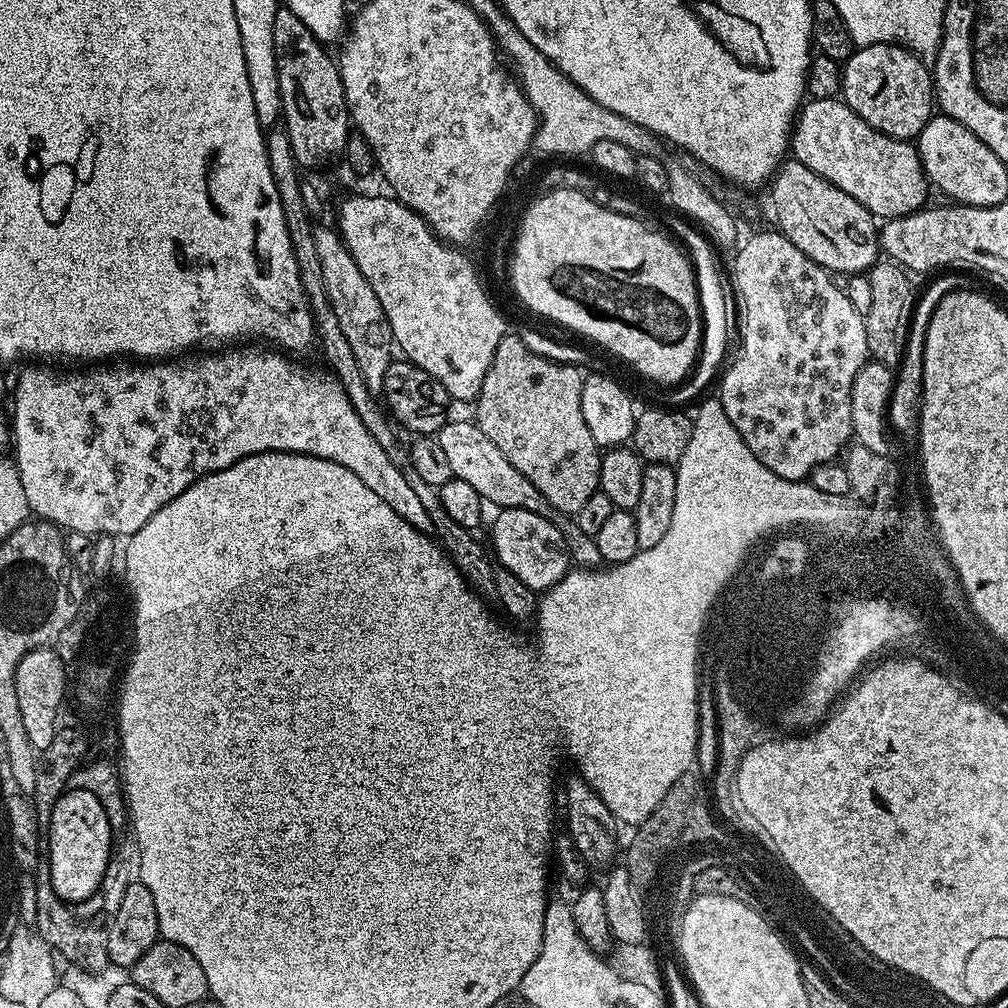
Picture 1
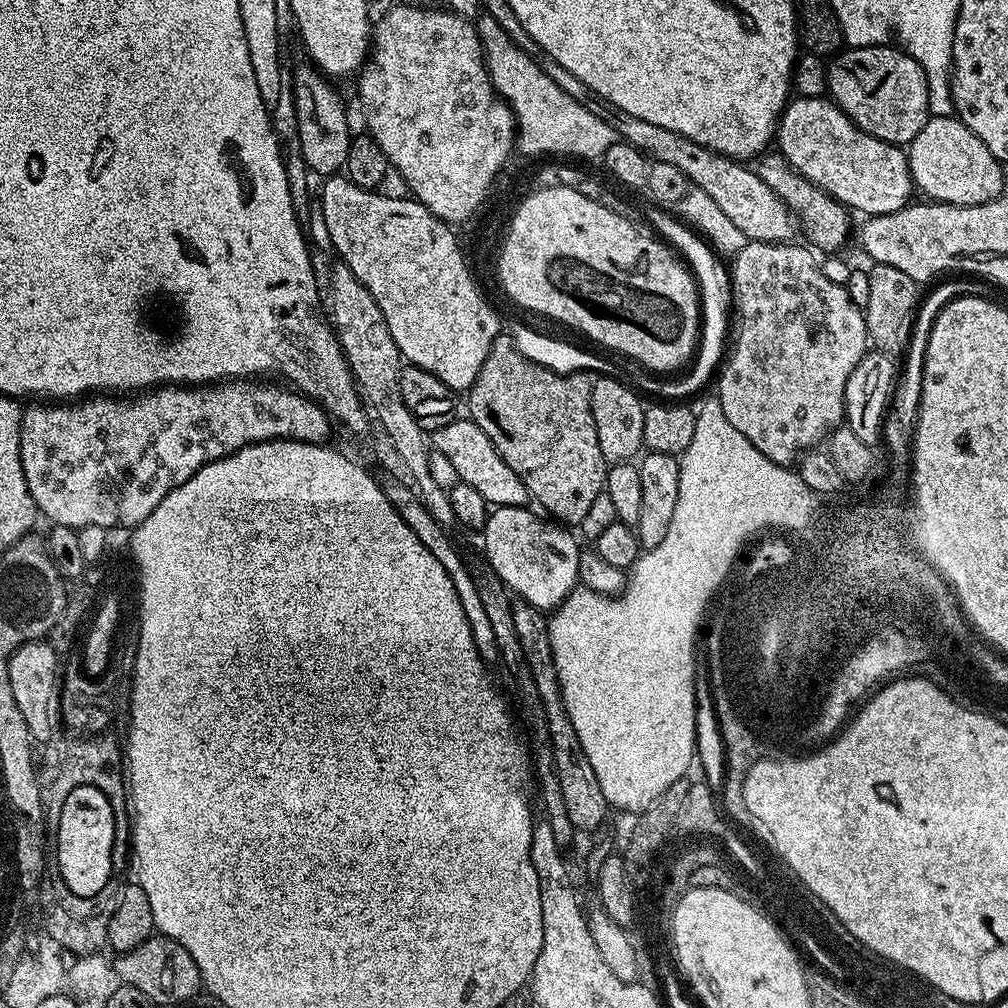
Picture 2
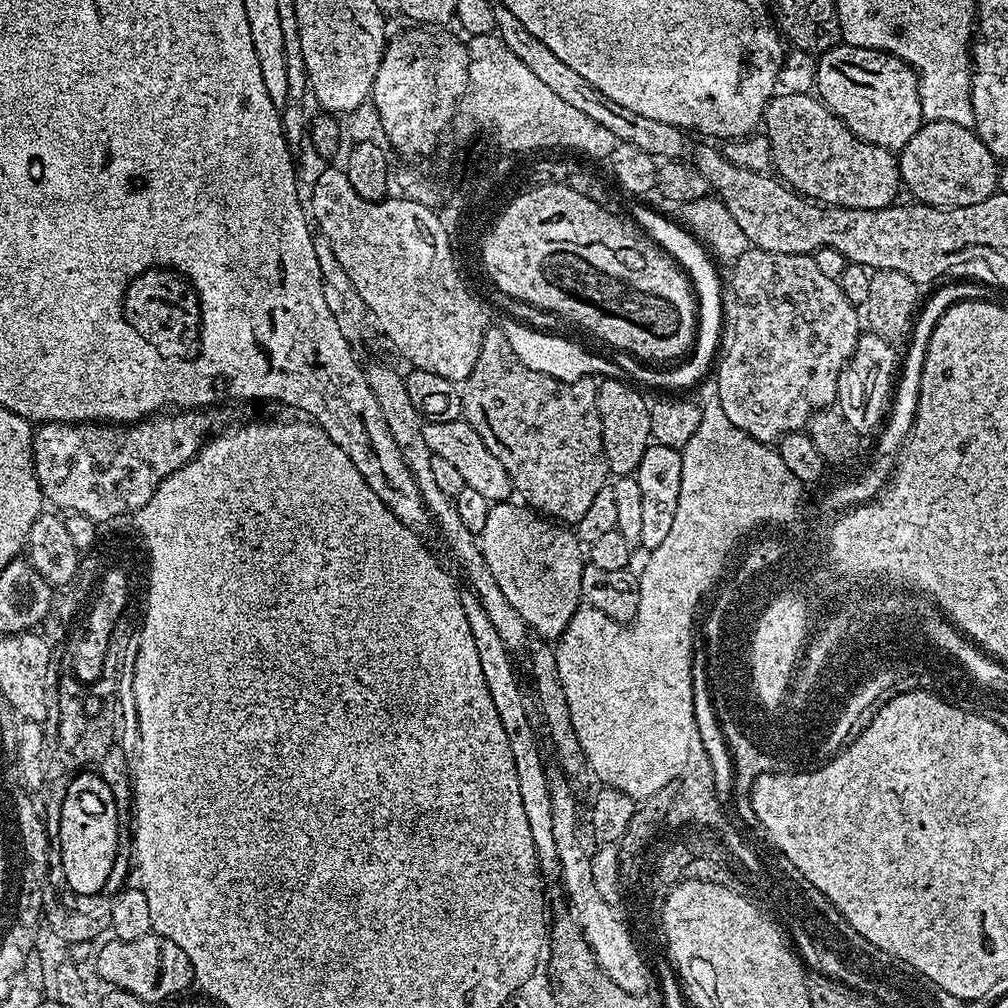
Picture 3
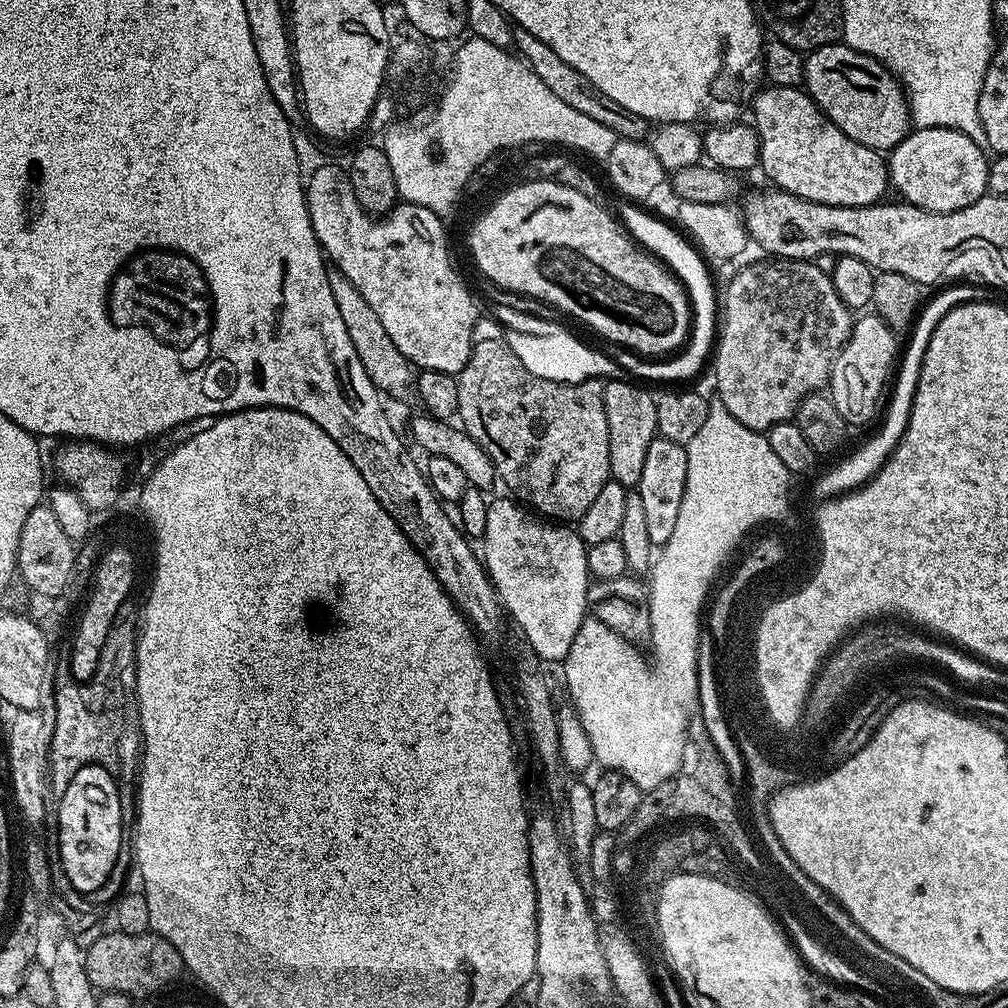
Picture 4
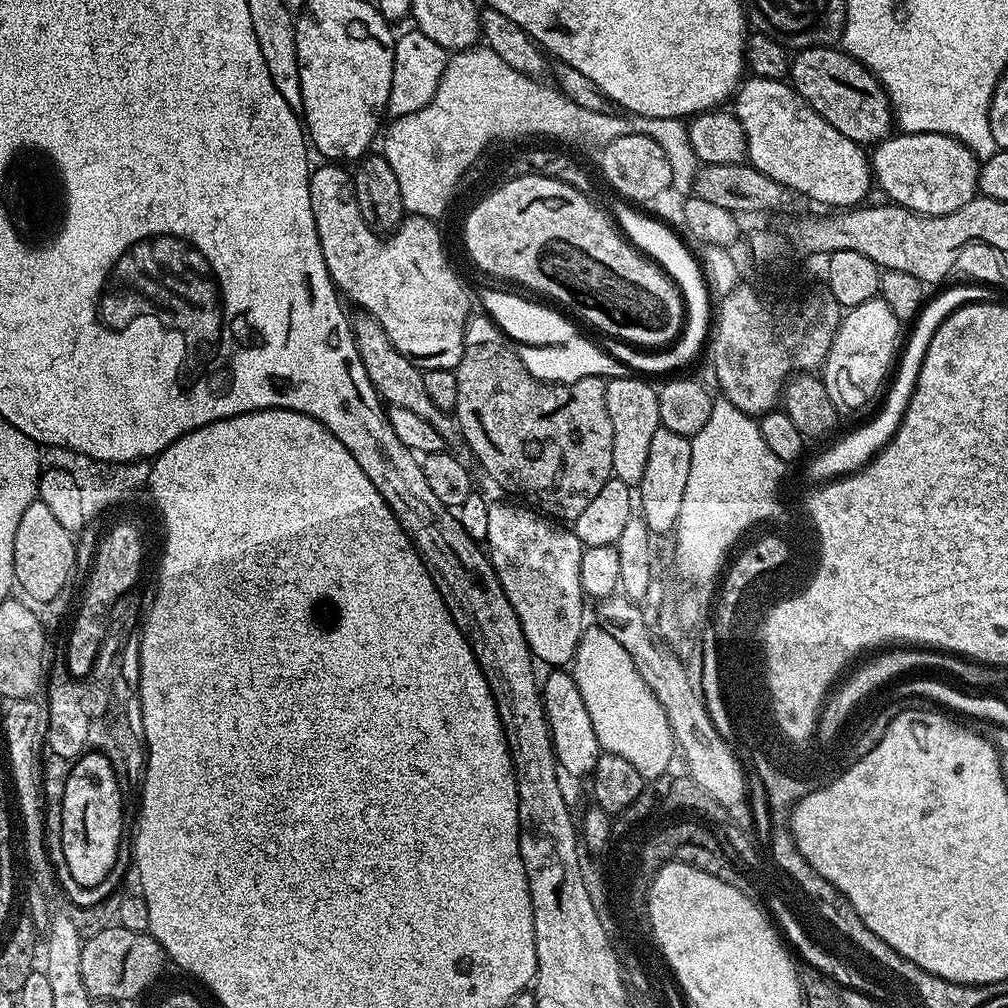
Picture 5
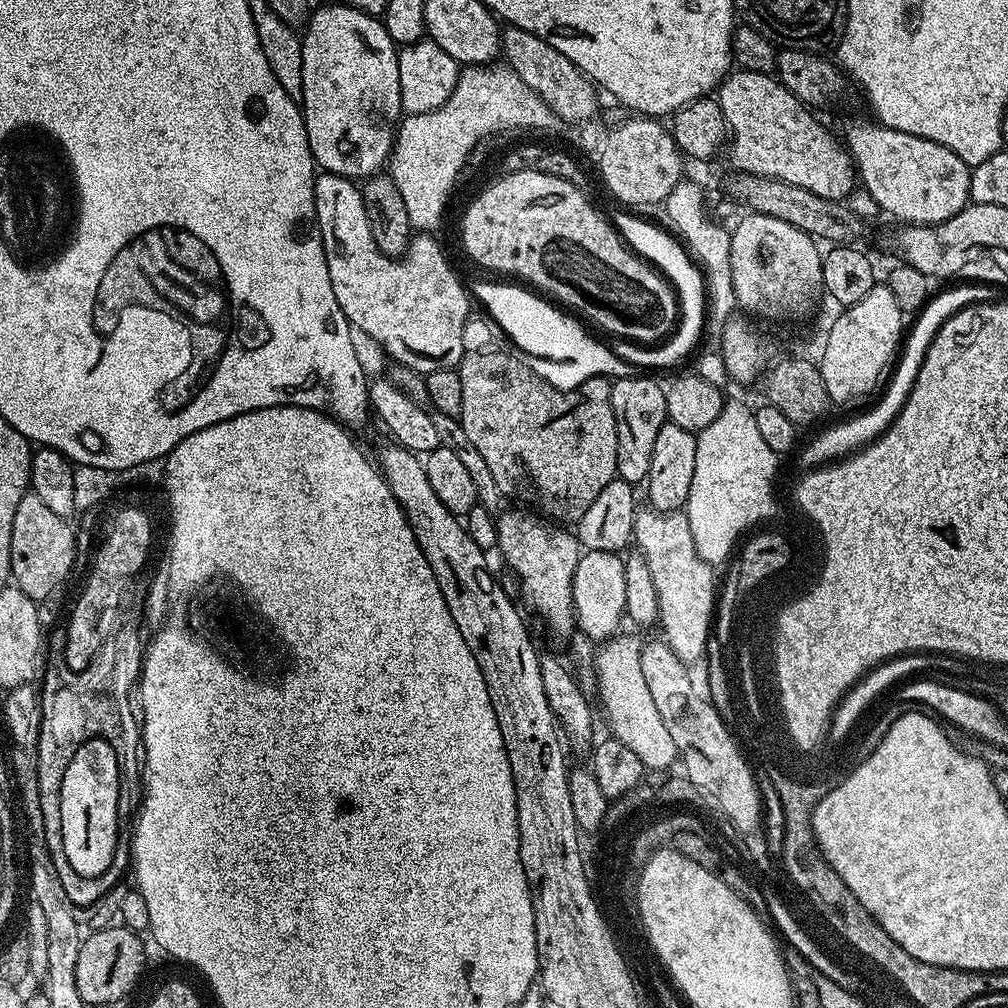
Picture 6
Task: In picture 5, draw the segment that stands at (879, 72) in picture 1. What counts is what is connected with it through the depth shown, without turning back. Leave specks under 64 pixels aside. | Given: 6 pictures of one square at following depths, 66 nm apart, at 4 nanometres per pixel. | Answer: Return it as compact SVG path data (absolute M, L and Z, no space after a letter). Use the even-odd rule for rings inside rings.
M839 47L831 48L801 48L791 57L790 60L790 83L795 88L796 93L812 107L818 115L826 118L826 122L830 122L830 126L834 126L834 130L842 130L842 134L846 134L846 138L850 138L854 143L861 146L875 146L882 140L887 140L894 132L894 117L892 114L892 103L888 100L888 92L882 85L880 79L875 76L866 66L862 66L862 62L858 62L851 54L841 50Z

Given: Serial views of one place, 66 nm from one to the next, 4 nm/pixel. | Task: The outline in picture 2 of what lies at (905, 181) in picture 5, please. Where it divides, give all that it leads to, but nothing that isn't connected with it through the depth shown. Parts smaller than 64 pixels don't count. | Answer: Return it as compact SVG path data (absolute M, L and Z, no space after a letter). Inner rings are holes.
M955 115L929 118L906 151L912 183L928 195L925 197L929 201L974 206L1005 195L1001 161L996 160L994 154L986 150L982 138L974 135Z

